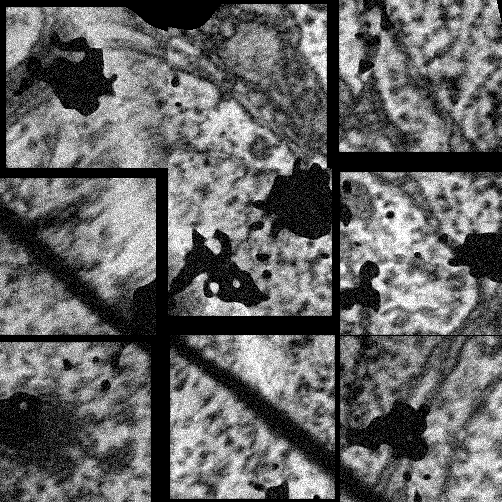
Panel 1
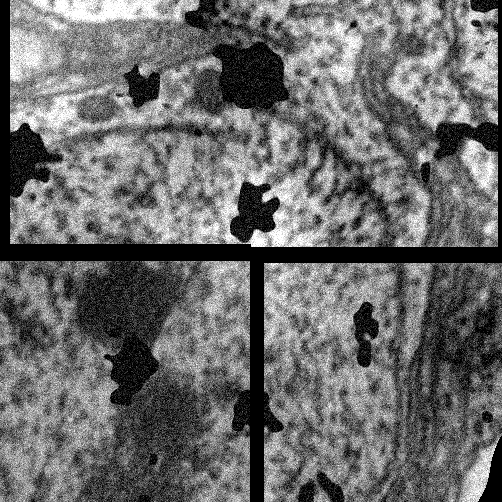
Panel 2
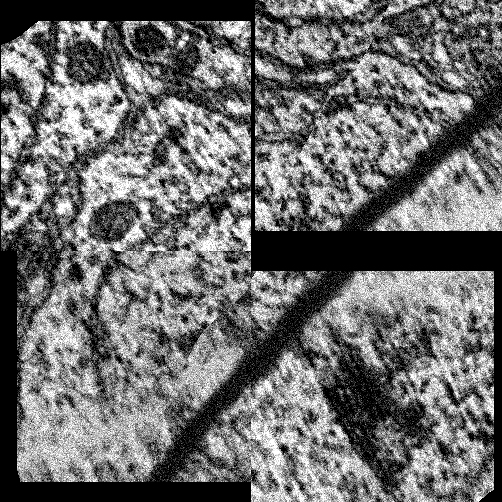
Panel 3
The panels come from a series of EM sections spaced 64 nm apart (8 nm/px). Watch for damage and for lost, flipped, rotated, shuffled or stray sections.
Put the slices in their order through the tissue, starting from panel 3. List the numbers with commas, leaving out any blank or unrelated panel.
3, 1, 2

